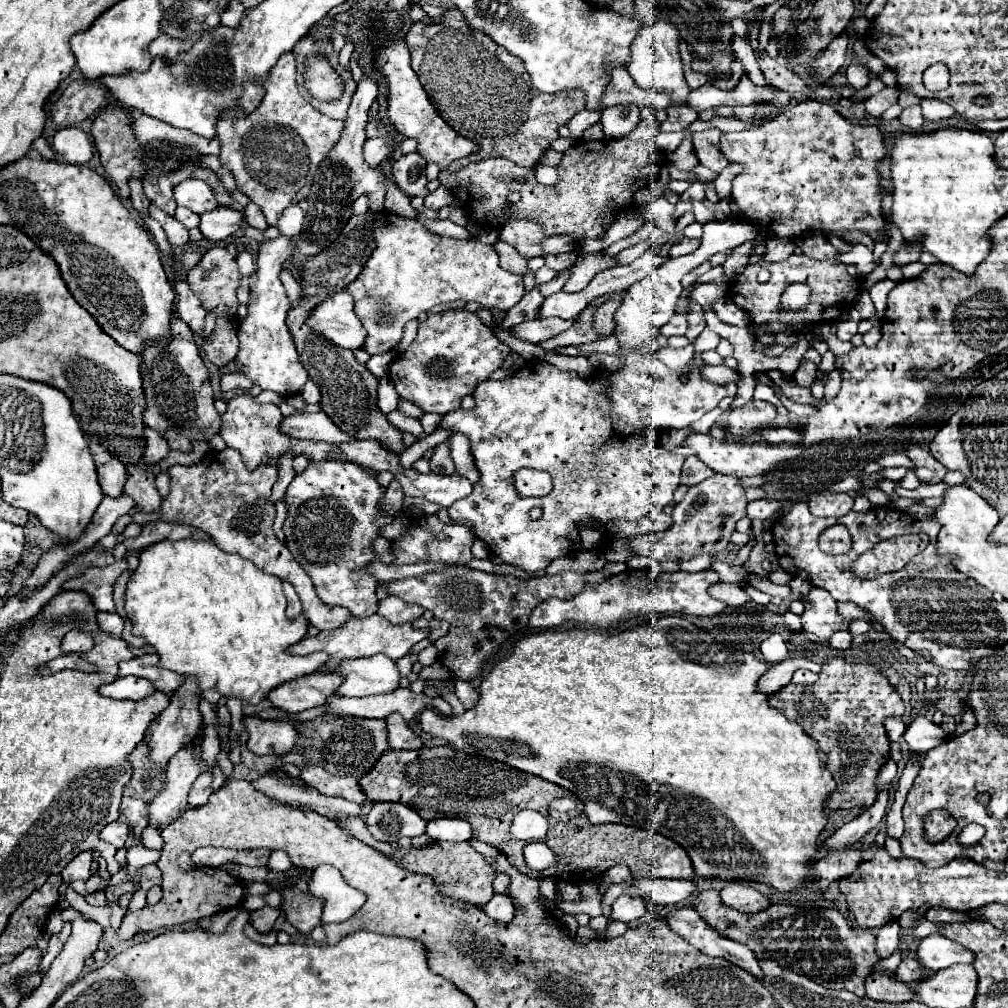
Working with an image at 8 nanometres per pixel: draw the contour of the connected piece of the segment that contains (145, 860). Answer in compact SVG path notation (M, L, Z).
M133 846L127 850L127 868L119 870L115 876L111 876L107 880L106 887L114 886L123 882L125 878L133 878L135 884L139 884L139 878L137 878L137 870L145 864L151 864L151 862L157 862L159 860L159 852L157 850L149 850L149 848L143 848L143 846Z

